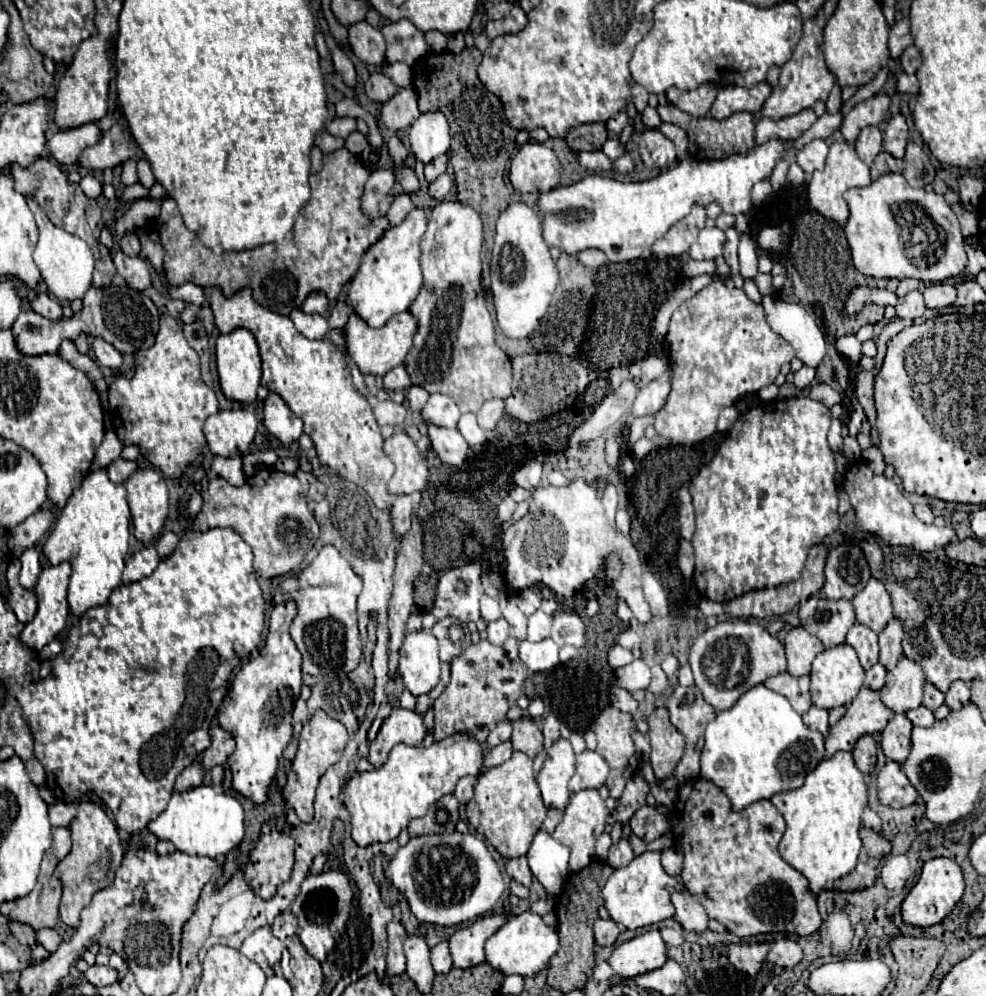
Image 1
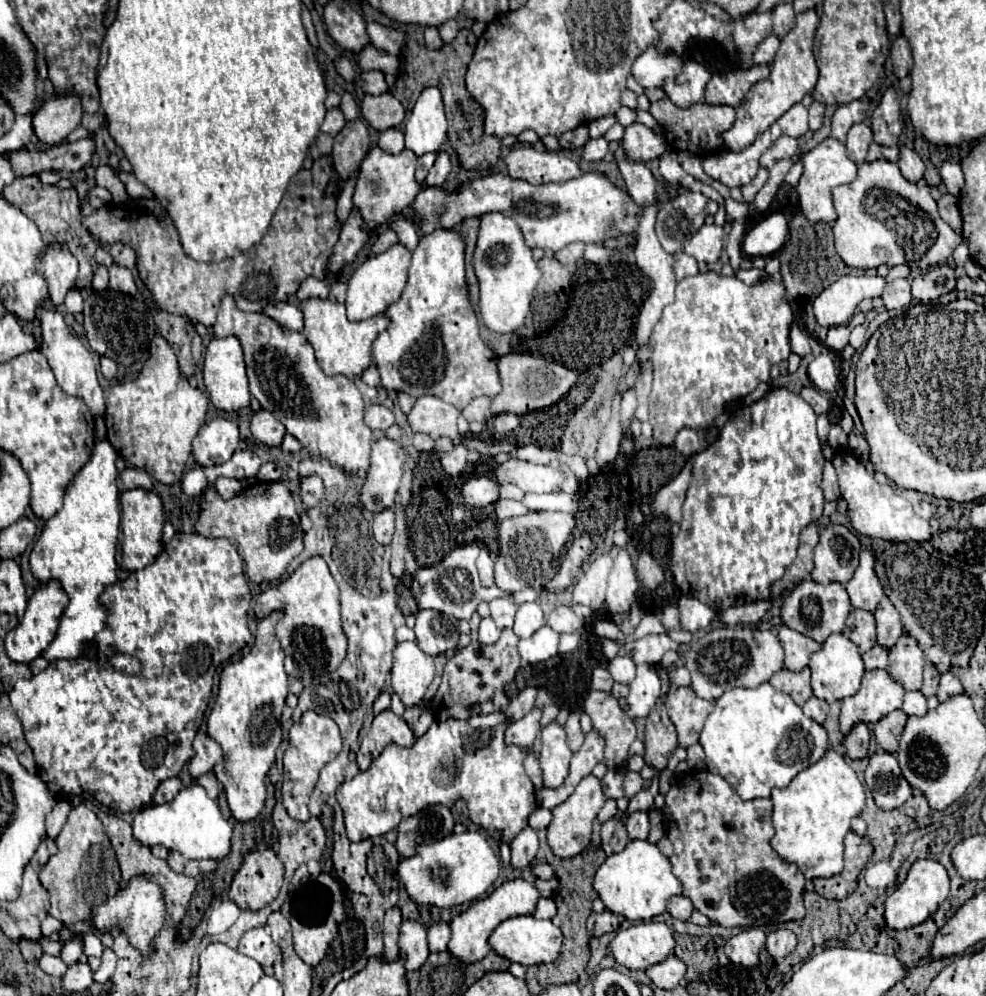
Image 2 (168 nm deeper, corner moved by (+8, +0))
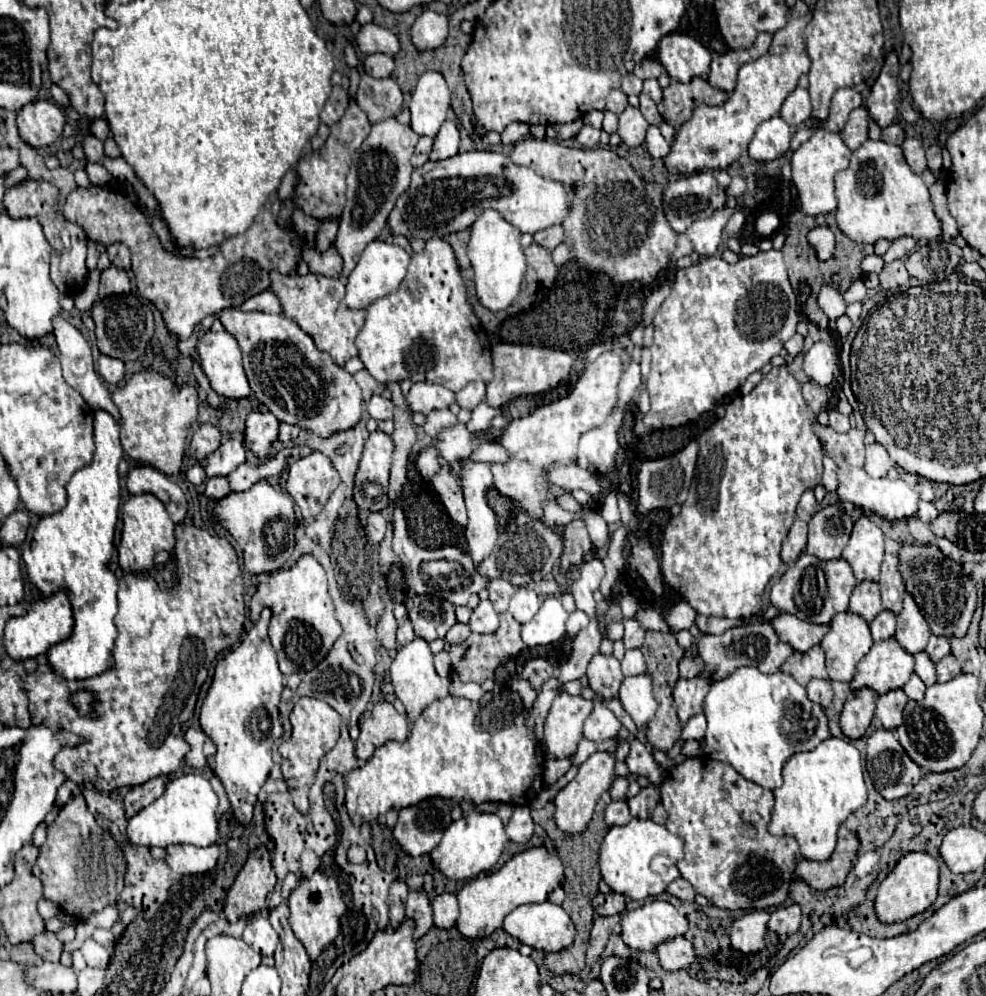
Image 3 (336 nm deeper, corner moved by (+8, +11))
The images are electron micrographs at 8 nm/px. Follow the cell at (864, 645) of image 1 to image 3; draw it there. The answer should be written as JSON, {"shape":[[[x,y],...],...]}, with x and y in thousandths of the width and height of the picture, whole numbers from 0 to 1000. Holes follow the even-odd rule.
{"shape":[[[870,584],[862,598],[862,614],[874,618],[878,624],[884,624],[895,612],[892,604],[892,586],[890,584]]]}

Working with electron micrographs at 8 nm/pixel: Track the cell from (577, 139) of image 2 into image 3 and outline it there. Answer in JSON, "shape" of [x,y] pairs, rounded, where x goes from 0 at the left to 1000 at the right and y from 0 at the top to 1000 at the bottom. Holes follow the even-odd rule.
{"shape":[[[588,118],[582,120],[582,122],[574,122],[574,124],[560,124],[560,127],[554,127],[554,139],[576,141],[576,139],[582,139],[588,129],[590,129]]]}

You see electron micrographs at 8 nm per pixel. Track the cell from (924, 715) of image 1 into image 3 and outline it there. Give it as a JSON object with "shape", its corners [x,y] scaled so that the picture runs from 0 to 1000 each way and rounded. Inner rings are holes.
{"shape":[[[925,677],[925,681],[915,689],[915,693],[919,695],[921,701],[925,701],[925,703],[933,703],[933,701],[937,701],[937,693],[939,693],[939,689],[937,689],[937,685],[931,681],[931,677]]]}

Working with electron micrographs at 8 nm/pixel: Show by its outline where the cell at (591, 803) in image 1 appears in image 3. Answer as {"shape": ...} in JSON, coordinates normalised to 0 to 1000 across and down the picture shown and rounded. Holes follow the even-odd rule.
{"shape":[[[602,755],[602,757],[586,771],[586,777],[582,779],[582,783],[580,783],[572,793],[566,795],[562,821],[564,821],[564,827],[566,827],[568,833],[572,833],[572,835],[576,835],[576,837],[588,837],[588,835],[594,833],[606,801],[609,801],[609,799],[619,791],[619,787],[621,787],[623,767],[625,767],[623,757],[619,757],[619,755]]]}

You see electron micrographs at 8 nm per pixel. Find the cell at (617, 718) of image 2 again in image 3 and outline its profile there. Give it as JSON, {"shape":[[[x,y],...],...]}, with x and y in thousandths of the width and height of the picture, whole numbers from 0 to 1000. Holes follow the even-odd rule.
{"shape":[[[609,655],[600,659],[594,673],[594,681],[596,681],[598,691],[604,693],[604,697],[611,701],[625,701],[627,691],[633,683],[629,665],[623,659],[615,659]]]}

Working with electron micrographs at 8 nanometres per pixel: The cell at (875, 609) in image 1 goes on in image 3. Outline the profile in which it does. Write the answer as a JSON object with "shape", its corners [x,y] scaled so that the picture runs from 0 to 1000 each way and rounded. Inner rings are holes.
{"shape":[[[878,518],[866,522],[864,540],[854,556],[866,572],[868,582],[890,582],[897,560],[897,536]]]}

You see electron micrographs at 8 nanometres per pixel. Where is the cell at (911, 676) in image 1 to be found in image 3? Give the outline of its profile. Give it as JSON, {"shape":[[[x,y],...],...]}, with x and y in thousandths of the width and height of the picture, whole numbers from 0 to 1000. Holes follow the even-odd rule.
{"shape":[[[919,594],[917,596],[917,610],[911,616],[911,631],[909,631],[907,641],[923,657],[931,657],[939,651],[943,637],[945,635],[941,633],[941,622],[933,614],[933,608],[929,608],[925,596]]]}

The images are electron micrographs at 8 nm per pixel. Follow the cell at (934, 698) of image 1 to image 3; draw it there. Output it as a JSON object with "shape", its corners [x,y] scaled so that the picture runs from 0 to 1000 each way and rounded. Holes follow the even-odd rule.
{"shape":[[[945,637],[943,639],[943,645],[939,649],[939,655],[943,657],[943,661],[947,665],[951,665],[959,657],[963,657],[963,645],[961,645],[961,641],[949,641],[949,637]]]}

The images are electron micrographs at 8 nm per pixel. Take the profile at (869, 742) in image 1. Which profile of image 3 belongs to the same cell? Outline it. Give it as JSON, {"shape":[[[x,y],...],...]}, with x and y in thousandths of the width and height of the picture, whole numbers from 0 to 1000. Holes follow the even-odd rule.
{"shape":[[[882,691],[868,693],[856,707],[852,717],[852,731],[862,743],[874,741],[882,729],[888,711],[888,695]]]}

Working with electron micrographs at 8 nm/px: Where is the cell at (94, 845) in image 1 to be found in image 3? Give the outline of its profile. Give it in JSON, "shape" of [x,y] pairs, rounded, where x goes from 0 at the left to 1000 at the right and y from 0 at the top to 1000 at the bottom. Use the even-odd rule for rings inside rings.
{"shape":[[[81,797],[65,807],[57,823],[49,829],[49,839],[41,849],[37,869],[41,871],[45,902],[57,906],[69,920],[79,924],[85,924],[91,918],[105,914],[112,906],[118,906],[126,890],[126,857],[118,843],[97,827]]]}

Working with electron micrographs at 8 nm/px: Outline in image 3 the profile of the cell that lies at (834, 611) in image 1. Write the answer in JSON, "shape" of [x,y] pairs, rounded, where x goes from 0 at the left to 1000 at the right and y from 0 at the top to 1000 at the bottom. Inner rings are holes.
{"shape":[[[813,554],[811,560],[805,564],[805,568],[801,566],[799,572],[791,578],[791,582],[783,588],[781,604],[791,614],[805,616],[811,622],[826,627],[842,627],[846,616],[856,614],[860,610],[860,602],[866,588],[868,588],[868,580],[856,560],[832,564],[832,560]]]}

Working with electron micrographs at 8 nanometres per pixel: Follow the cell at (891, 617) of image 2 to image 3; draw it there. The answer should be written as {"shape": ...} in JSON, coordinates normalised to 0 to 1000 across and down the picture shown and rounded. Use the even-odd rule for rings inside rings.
{"shape":[[[897,556],[895,564],[895,576],[892,576],[892,590],[895,590],[895,606],[899,612],[905,612],[911,616],[915,612],[915,600],[917,600],[917,580],[913,576],[913,560],[911,556]]]}

